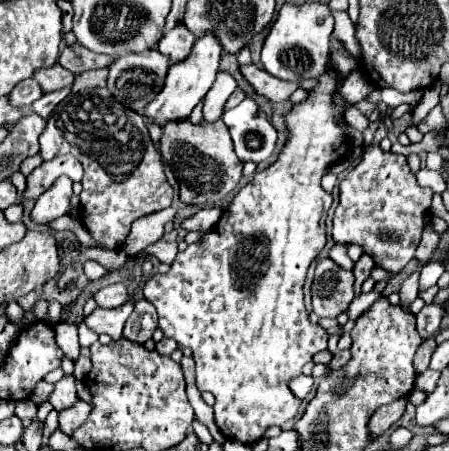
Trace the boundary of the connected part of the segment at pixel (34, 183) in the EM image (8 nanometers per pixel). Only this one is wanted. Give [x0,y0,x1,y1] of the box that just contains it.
[25,154,83,198]

